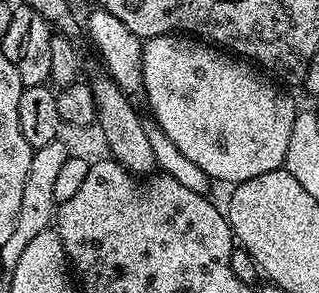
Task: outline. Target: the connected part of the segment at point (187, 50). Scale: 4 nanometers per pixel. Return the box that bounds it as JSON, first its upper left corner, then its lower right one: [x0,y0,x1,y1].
[142,33,299,183]

